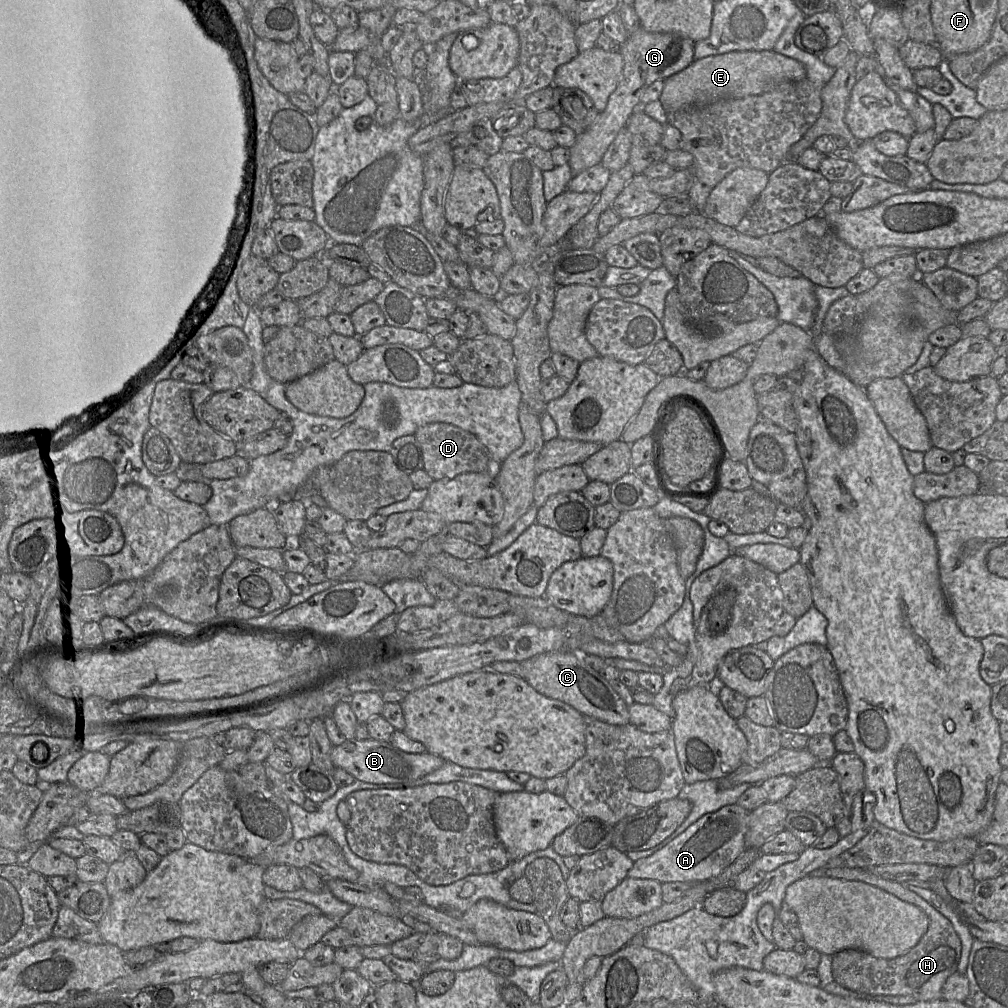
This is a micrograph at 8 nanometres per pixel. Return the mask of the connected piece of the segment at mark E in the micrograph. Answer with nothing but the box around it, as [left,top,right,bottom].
[659,50,806,114]

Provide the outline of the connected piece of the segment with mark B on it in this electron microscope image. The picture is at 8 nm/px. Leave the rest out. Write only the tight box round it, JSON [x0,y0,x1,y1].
[331,739,445,784]

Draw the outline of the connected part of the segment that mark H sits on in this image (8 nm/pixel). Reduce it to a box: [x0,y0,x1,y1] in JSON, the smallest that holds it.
[826,867,961,1001]

